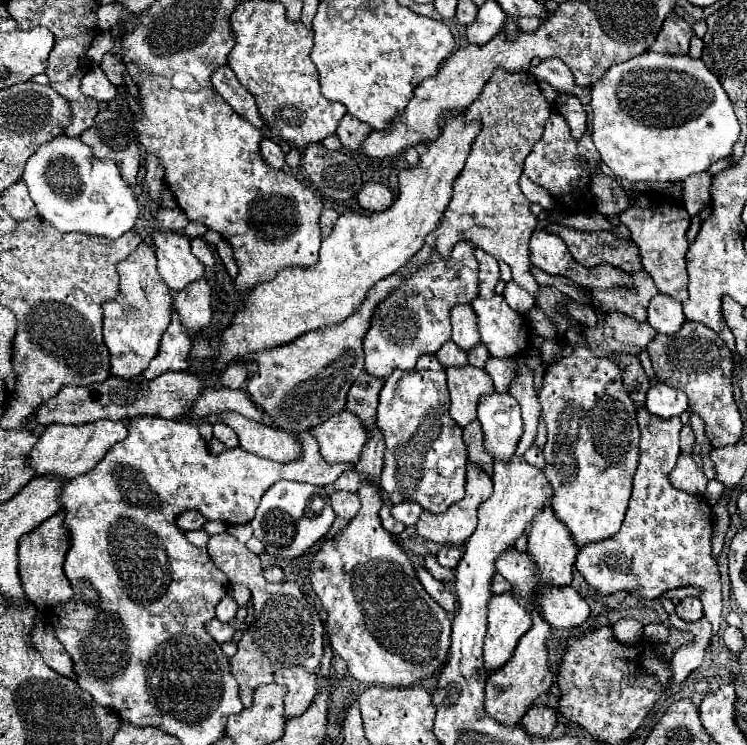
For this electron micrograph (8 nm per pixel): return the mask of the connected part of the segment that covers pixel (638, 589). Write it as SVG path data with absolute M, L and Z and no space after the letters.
M646 407L638 409L638 425L640 425L640 463L638 471L634 475L634 491L630 497L630 507L626 511L622 529L612 539L604 539L600 543L590 543L590 547L584 547L584 551L578 551L576 569L582 573L588 585L598 589L604 595L628 591L636 593L644 599L656 599L668 589L676 587L698 587L702 589L702 605L704 605L704 617L712 623L712 645L714 645L714 663L718 667L726 667L730 663L728 653L720 653L718 641L718 629L722 623L722 593L720 593L720 573L716 559L712 557L712 508L702 495L691 495L684 491L678 491L670 485L670 471L676 465L676 459L680 455L680 429L682 421L678 417L672 419L656 419L656 415L650 415Z

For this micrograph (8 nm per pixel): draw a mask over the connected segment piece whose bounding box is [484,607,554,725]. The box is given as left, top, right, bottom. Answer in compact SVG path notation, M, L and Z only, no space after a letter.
M530 607L530 617L532 617L532 627L528 633L524 633L518 641L518 647L512 655L512 659L504 665L504 669L494 671L488 681L486 681L486 701L484 709L490 717L500 721L502 725L516 725L522 721L524 713L532 707L532 703L542 695L548 693L552 687L552 673L548 667L548 641L552 639L552 627L536 607Z

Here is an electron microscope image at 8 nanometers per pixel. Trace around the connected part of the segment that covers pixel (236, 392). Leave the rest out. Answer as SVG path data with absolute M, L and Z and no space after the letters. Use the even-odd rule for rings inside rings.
M207 387L202 391L200 401L196 401L194 413L190 413L190 417L206 417L216 411L235 411L252 420L260 417L262 423L274 425L272 417L266 415L262 409L258 409L256 403L250 399L250 395L244 393L242 389L221 388L216 390Z

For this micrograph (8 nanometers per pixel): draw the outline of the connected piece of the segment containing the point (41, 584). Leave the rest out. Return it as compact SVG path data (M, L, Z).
M62 511L46 519L40 527L20 539L18 557L22 563L22 589L36 607L54 607L72 599L72 587L62 571L64 555L68 551L68 535L62 527Z

